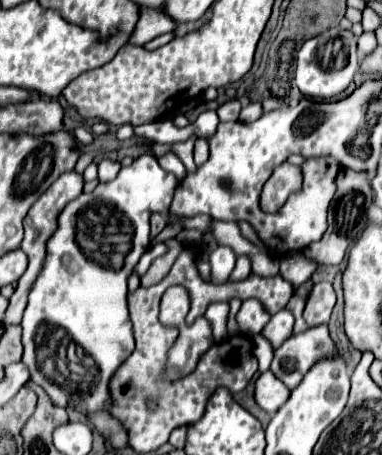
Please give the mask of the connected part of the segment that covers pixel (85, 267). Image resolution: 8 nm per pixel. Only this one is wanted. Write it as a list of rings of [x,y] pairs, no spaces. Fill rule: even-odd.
[[[144,153],[132,165],[122,167],[114,181],[100,183],[92,193],[82,193],[60,213],[58,229],[48,243],[44,267],[32,285],[22,319],[22,363],[30,379],[50,395],[54,405],[64,409],[76,405],[82,413],[110,411],[110,379],[134,351],[134,333],[126,303],[128,277],[150,245],[150,215],[170,215],[174,187],[178,187],[178,179],[162,171],[152,153]],[[42,323],[64,327],[68,337],[82,345],[86,355],[96,361],[100,375],[86,393],[46,385],[46,377],[36,363],[36,333]]]

